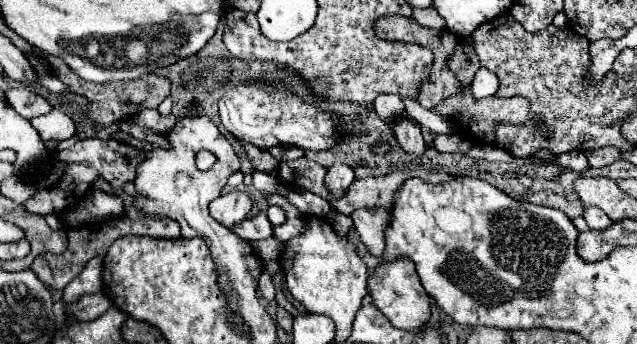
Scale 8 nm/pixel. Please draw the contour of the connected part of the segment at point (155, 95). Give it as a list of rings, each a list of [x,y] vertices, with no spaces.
[[[46,56],[48,62],[52,64],[52,70],[56,70],[54,74],[70,86],[70,90],[74,94],[82,94],[88,98],[90,102],[90,110],[88,110],[88,118],[96,120],[100,126],[110,126],[112,122],[118,122],[126,116],[130,116],[132,108],[126,108],[128,104],[144,104],[144,108],[158,108],[162,104],[162,100],[170,94],[170,80],[164,76],[156,76],[156,74],[144,74],[138,80],[130,80],[130,82],[106,82],[106,84],[94,84],[94,82],[86,82],[82,80],[78,74],[74,74],[60,58],[56,56]]]

